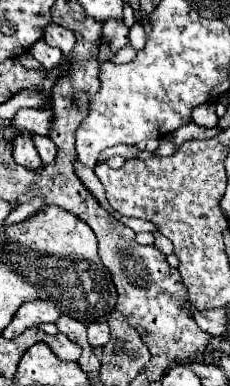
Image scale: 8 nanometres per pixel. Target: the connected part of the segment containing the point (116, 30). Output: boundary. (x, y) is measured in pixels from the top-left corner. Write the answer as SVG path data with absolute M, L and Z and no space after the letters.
M113 18L113 20L105 22L105 26L103 26L103 36L111 38L109 50L111 50L111 54L117 54L117 52L129 42L129 28L123 24L123 20Z

